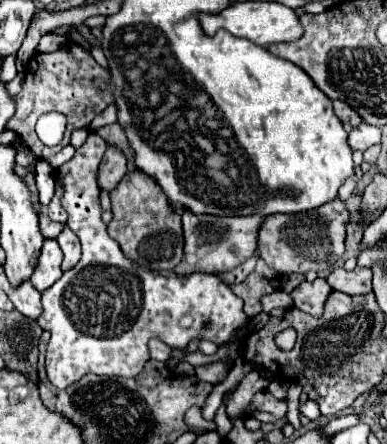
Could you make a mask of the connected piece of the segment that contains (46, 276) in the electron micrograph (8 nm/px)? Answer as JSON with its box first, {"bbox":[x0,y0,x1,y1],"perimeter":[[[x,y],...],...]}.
{"bbox":[30,239,62,291],"perimeter":[[[44,239],[38,263],[36,263],[34,273],[30,277],[32,285],[38,291],[44,291],[44,287],[50,287],[62,275],[60,263],[62,263],[62,251],[60,251],[58,241],[56,239]]]}

